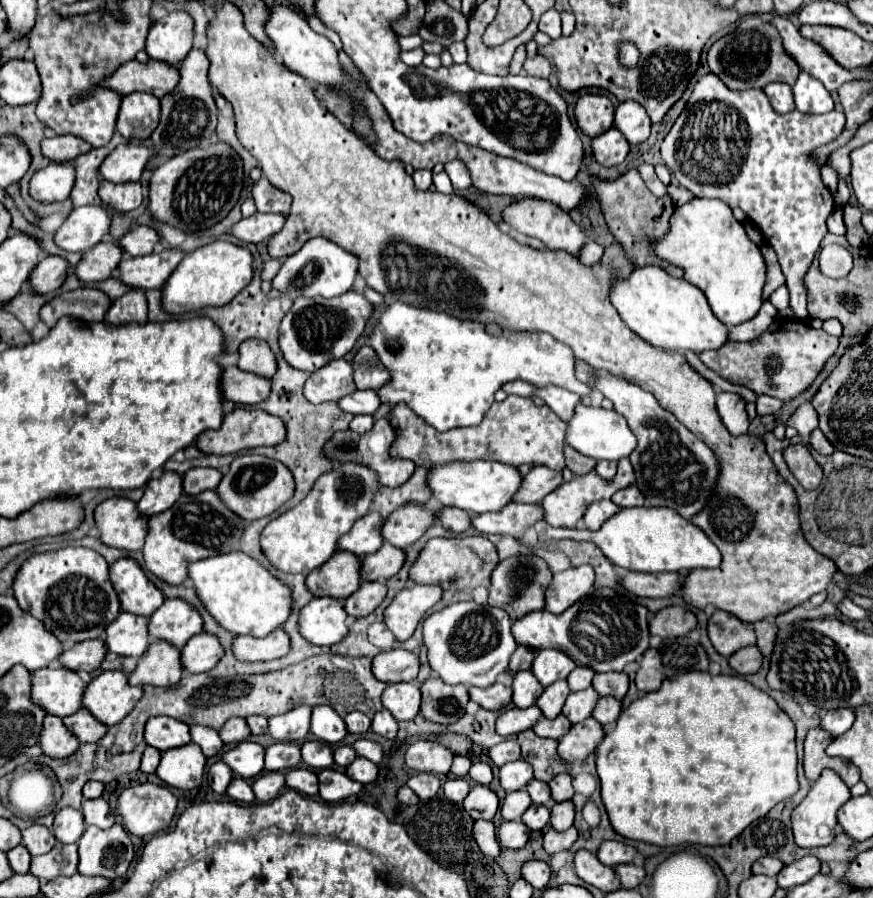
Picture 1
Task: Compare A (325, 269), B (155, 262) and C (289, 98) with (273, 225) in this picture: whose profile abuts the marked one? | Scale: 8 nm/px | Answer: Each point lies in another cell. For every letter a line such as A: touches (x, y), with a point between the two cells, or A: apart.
A: apart
B: apart
C: touches (279, 230)

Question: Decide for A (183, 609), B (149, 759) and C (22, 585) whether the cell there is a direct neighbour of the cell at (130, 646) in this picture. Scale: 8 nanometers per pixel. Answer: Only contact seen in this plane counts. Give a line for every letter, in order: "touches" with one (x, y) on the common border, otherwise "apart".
A: touches (147, 629)
B: apart
C: touches (111, 623)

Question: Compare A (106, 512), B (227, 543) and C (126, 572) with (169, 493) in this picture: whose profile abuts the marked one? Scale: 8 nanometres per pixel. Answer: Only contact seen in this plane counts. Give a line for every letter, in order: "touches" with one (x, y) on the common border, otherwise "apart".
A: touches (139, 511)
B: touches (167, 509)
C: apart

